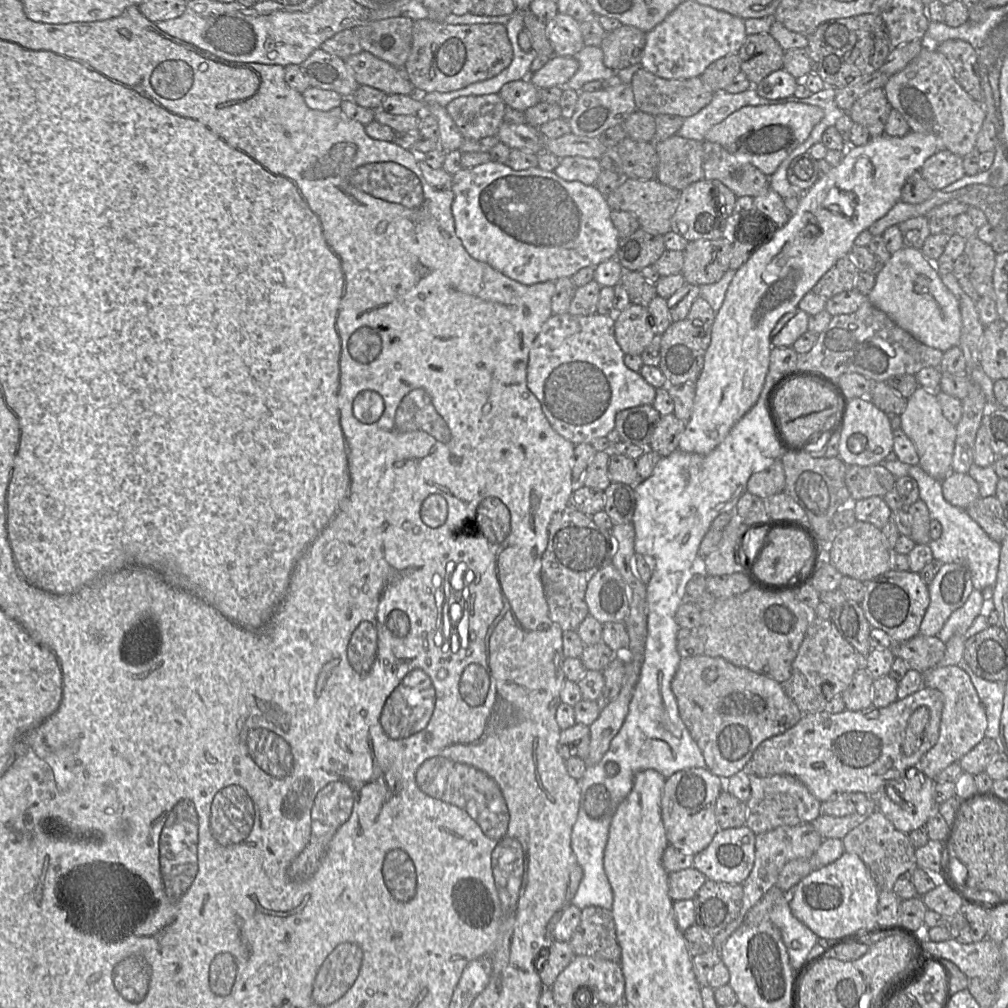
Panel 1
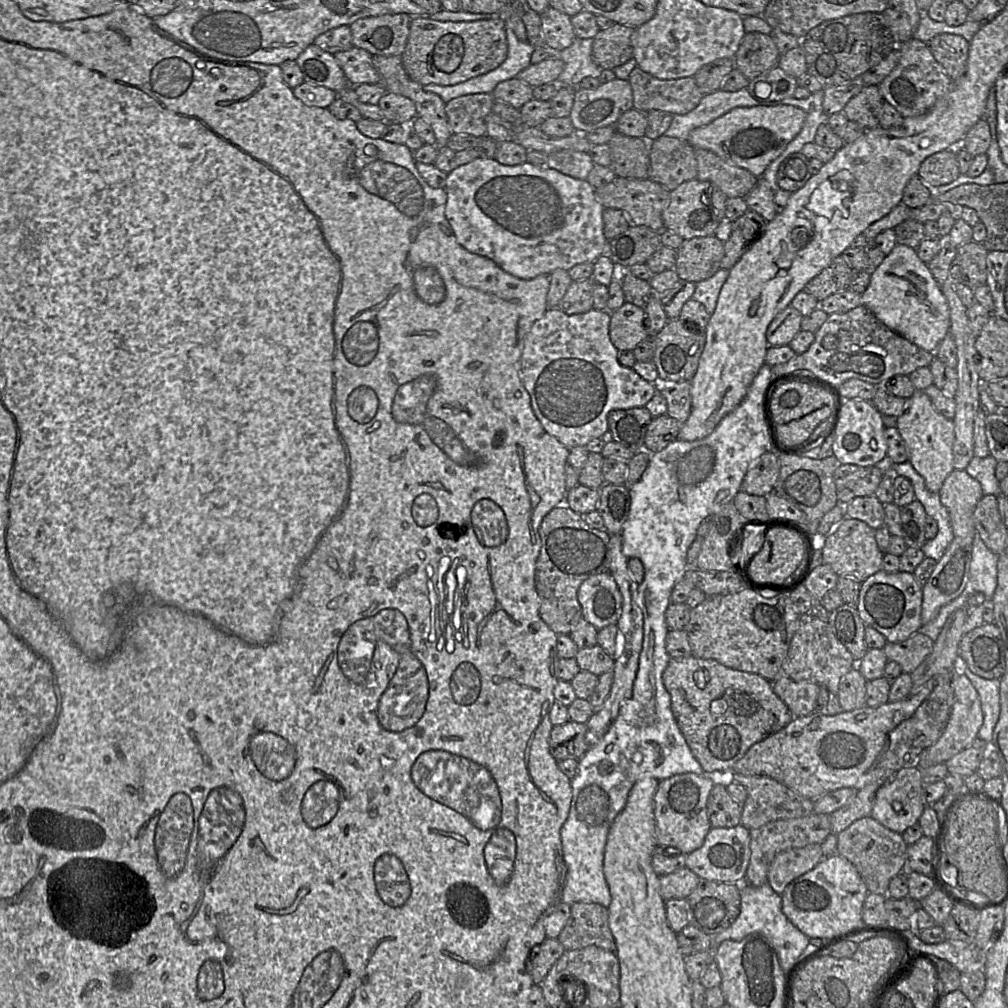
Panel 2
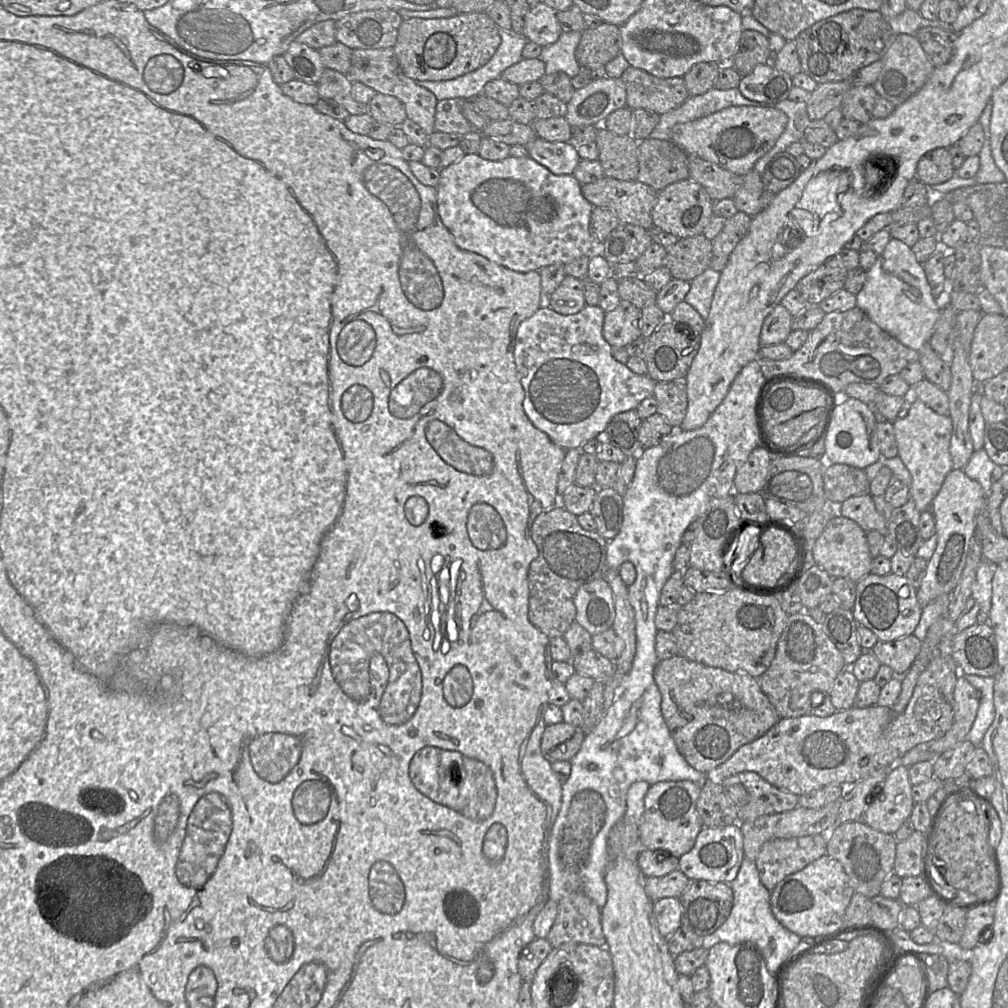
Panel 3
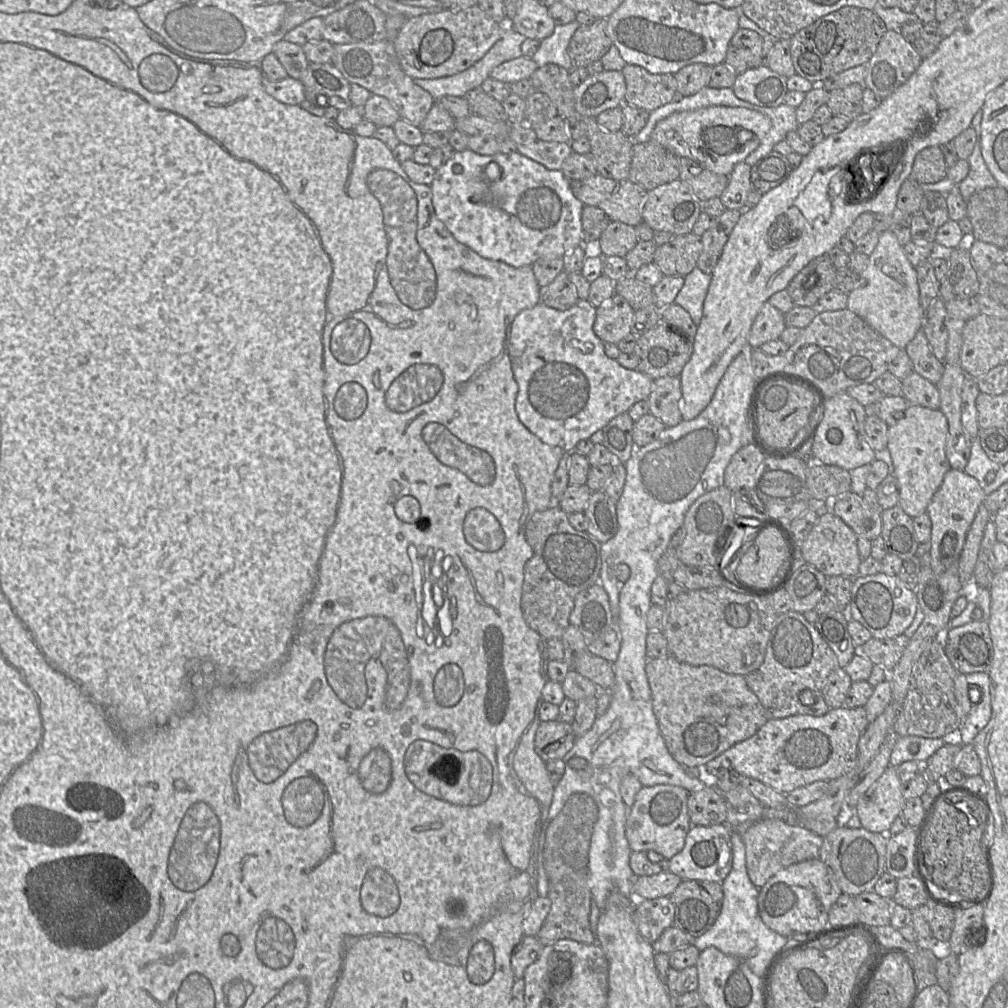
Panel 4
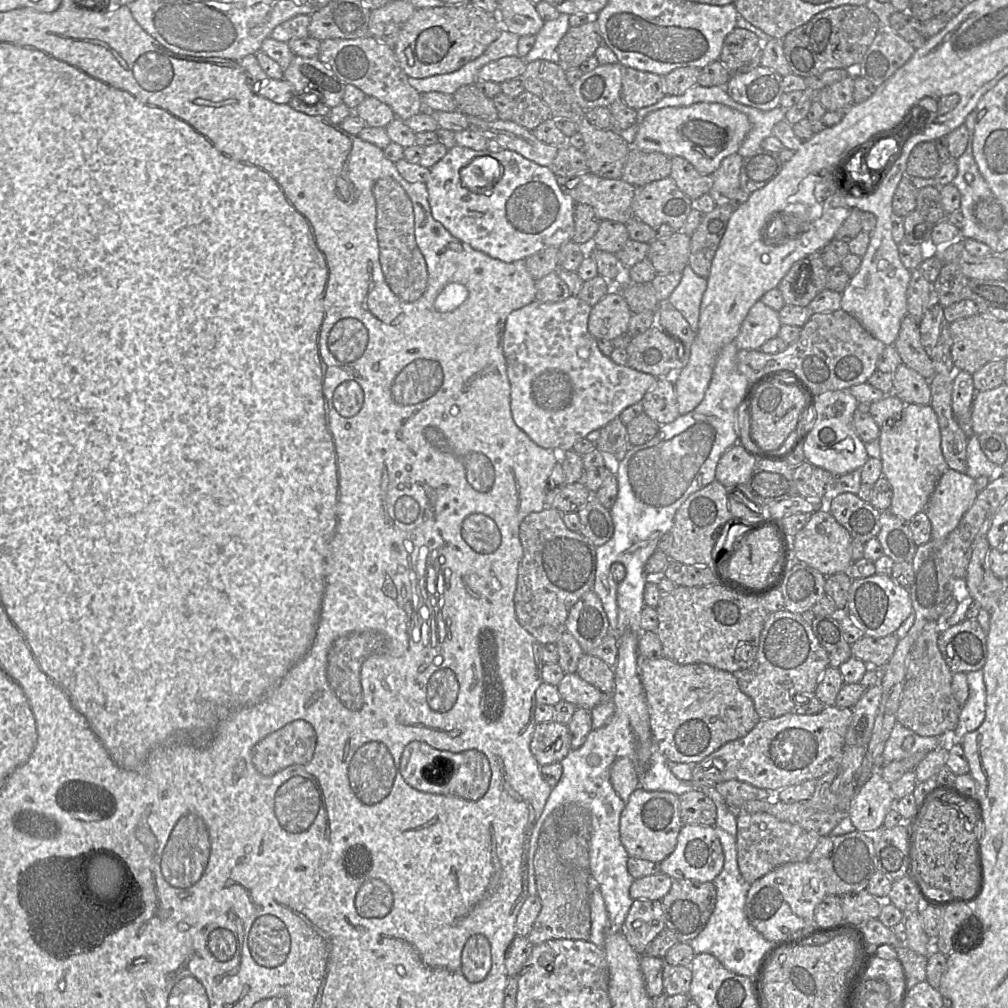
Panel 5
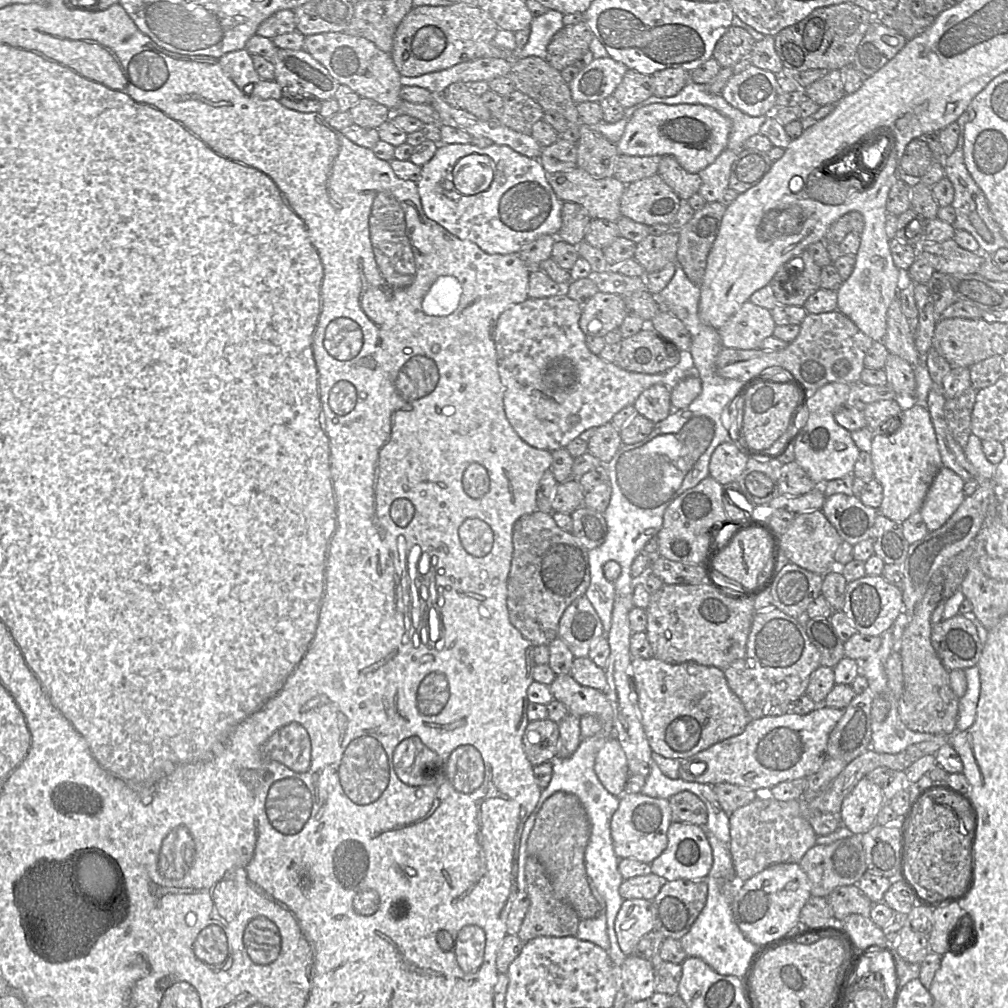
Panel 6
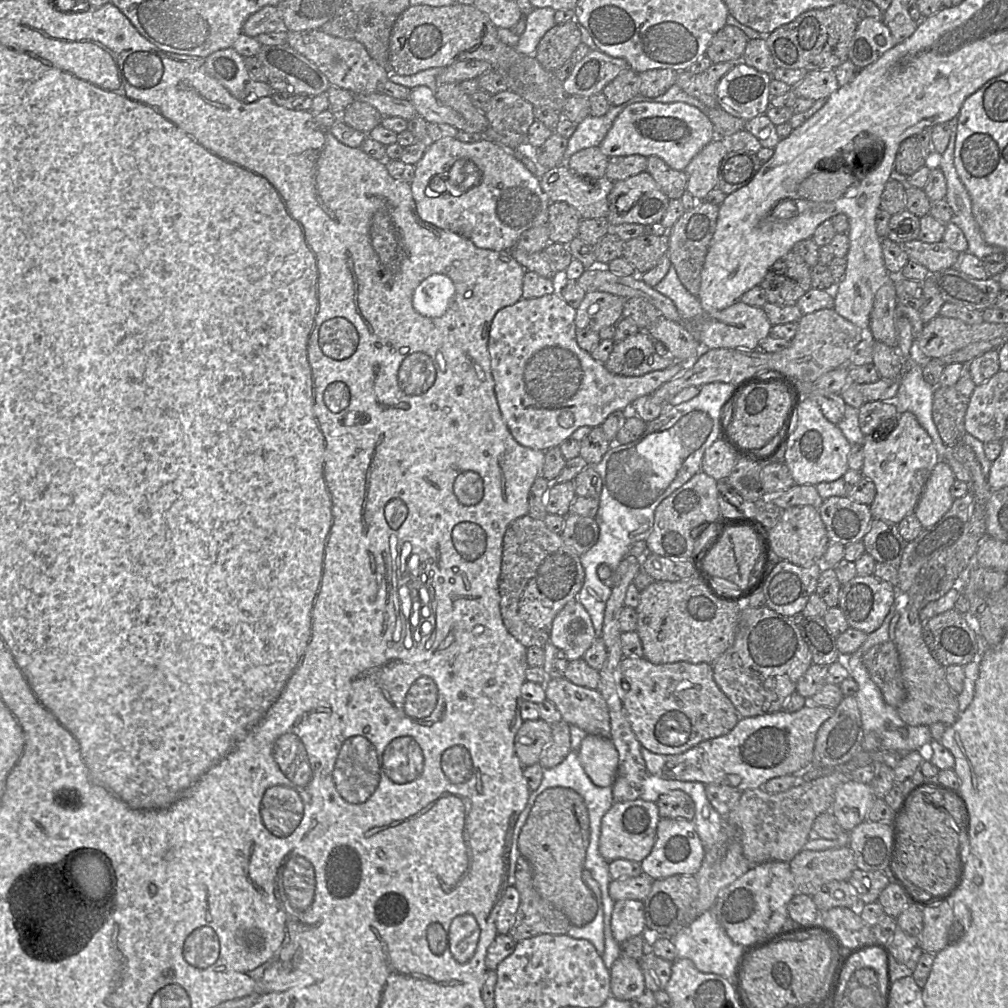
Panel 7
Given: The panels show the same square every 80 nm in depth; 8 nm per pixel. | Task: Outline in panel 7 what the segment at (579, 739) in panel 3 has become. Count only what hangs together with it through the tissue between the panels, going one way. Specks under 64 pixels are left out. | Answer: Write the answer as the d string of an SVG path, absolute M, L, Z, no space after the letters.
M540 719L524 721L514 739L514 750L521 765L525 767L538 763L551 739L550 724Z

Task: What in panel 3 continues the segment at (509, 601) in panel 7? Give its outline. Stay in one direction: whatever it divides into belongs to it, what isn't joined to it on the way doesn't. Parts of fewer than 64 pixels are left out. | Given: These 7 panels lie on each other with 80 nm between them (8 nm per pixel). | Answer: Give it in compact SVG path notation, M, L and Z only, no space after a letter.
M562 505L540 513L531 526L531 537L538 549L538 557L528 571L528 617L530 622L551 638L562 637L575 622L574 597L578 589L607 571L608 540L596 531L583 529L577 516Z

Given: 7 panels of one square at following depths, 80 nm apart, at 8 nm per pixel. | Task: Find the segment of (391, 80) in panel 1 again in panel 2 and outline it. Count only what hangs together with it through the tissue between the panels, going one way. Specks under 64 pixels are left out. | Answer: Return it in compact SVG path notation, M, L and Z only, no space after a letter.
M352 47L349 50L334 54L334 57L350 85L381 84L381 77L373 65L373 55L367 50Z

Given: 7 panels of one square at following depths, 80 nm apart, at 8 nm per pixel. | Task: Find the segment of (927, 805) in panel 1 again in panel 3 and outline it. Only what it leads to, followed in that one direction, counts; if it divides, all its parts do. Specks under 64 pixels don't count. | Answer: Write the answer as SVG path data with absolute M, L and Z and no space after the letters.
M891 767L877 788L881 790L867 807L863 821L876 831L893 835L910 818L914 806L908 767Z

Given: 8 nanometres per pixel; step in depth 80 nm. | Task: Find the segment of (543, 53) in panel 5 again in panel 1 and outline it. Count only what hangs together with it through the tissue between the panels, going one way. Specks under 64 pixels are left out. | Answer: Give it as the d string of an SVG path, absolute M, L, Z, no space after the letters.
M585 45L573 57L577 59L579 67L564 88L582 91L583 85L587 82L601 81L616 75L614 70L604 64L603 51L600 46Z

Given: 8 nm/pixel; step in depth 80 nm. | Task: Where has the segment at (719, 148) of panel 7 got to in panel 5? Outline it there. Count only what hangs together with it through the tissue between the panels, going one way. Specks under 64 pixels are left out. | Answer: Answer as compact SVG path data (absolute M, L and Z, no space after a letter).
M737 153L725 157L719 168L710 176L713 185L709 195L716 205L728 205L736 198L736 193L741 189L740 170L743 164L743 157Z

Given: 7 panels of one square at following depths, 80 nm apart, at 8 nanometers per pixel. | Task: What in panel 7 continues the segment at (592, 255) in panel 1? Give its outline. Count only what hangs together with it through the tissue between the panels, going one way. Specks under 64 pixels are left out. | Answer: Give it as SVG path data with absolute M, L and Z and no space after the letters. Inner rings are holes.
M449 137L430 142L422 158L415 164L415 175L410 184L417 213L423 221L467 238L478 248L510 250L524 231L546 225L548 221L551 200L542 190L539 177L531 173L512 152L486 137L475 143L466 143ZM459 159L470 160L478 167L481 172L480 183L459 196L452 195L450 191L439 193L433 186L434 182L441 178L449 187L448 172Z

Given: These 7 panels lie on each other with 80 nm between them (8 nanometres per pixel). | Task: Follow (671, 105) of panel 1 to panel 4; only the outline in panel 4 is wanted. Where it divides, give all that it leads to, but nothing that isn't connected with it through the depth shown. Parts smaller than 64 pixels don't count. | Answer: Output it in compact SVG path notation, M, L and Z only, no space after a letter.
M626 64L622 72L626 84L624 103L631 107L651 112L683 97L672 74L652 74L632 64Z

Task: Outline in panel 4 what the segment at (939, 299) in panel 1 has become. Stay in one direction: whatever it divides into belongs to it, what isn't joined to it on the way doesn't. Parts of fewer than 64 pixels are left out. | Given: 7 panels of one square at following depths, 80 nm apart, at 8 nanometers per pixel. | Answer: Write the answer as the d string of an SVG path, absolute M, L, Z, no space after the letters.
M891 229L880 233L877 246L869 255L868 266L860 276L860 286L848 294L847 309L895 346L904 349L922 329L925 312L920 304L916 268L907 259Z

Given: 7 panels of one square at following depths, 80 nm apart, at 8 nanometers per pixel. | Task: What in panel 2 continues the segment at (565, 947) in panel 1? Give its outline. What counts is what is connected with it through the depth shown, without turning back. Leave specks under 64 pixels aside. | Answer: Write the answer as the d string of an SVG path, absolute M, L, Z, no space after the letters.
M547 937L542 943L532 948L526 960L526 970L536 985L540 985L564 952L564 947L557 939Z

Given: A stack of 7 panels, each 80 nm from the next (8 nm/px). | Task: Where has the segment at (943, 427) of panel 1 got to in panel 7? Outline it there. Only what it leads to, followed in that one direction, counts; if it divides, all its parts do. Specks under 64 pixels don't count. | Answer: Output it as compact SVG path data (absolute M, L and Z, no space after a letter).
M903 412L889 430L875 435L866 435L862 444L864 462L861 469L863 477L870 479L876 487L876 495L869 505L873 519L898 524L906 515L914 512L933 468L939 462L939 455L926 430L911 412Z

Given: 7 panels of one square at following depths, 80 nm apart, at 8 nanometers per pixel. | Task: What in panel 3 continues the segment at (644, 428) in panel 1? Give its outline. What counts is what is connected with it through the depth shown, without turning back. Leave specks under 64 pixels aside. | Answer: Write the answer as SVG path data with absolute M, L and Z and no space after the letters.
M636 409L621 412L613 416L605 431L608 443L620 449L627 457L637 456L644 449L638 439L642 419Z

